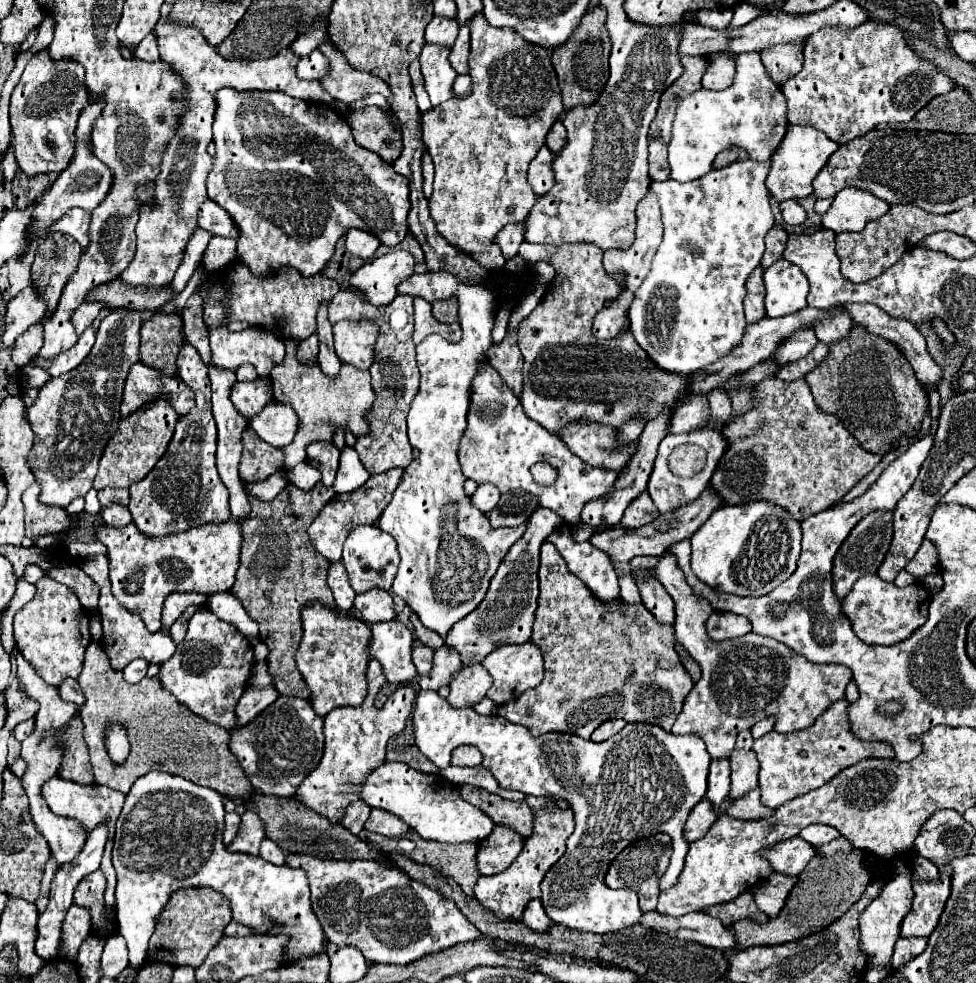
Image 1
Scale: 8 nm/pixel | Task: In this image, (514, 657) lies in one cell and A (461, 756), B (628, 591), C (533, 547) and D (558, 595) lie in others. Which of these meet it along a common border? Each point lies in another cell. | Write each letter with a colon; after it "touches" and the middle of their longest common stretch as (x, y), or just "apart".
A: apart
B: apart
C: touches (504, 645)
D: touches (538, 683)

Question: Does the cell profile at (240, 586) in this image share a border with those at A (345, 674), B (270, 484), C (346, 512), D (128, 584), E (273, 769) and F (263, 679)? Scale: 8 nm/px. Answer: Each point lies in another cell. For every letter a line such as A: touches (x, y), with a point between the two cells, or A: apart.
A: touches (301, 640)
B: touches (272, 499)
C: touches (308, 535)
D: touches (239, 556)
E: touches (295, 696)
F: touches (269, 673)

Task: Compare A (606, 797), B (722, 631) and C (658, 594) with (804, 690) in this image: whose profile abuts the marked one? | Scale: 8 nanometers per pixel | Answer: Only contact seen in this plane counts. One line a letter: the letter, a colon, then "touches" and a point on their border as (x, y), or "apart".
A: touches (699, 737)
B: touches (724, 639)
C: touches (669, 595)

